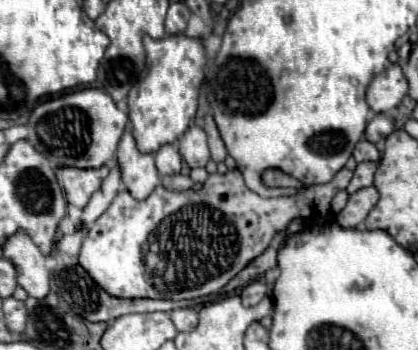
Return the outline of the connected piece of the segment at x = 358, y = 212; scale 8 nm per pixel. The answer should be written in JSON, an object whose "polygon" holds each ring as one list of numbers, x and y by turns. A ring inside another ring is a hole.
{"polygon":[[374,186,358,190,348,196,344,210,336,214,336,222,342,228,358,228,366,220,372,206,376,206,376,202,378,202,378,190]]}

